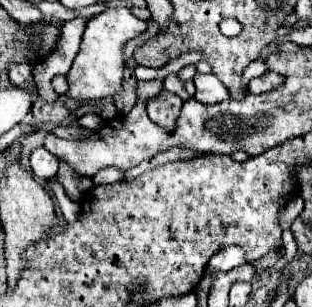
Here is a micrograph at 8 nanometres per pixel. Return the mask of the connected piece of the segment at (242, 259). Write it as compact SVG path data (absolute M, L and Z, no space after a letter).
M224 246L220 252L214 254L214 258L208 262L210 270L222 270L228 272L232 268L238 268L246 264L246 252L240 246Z

